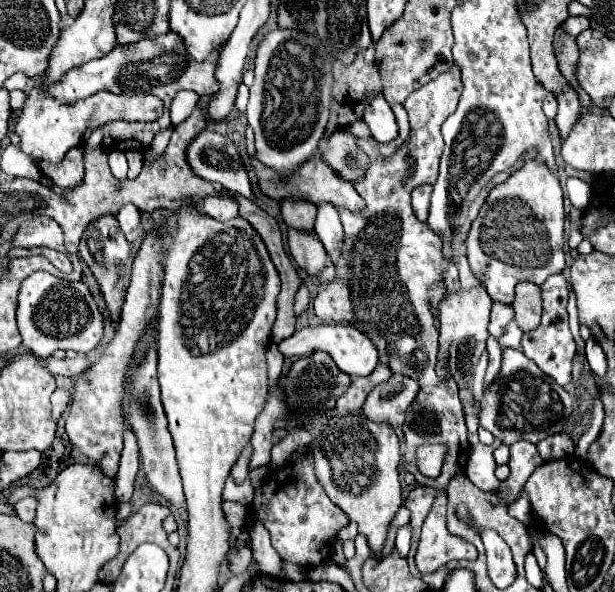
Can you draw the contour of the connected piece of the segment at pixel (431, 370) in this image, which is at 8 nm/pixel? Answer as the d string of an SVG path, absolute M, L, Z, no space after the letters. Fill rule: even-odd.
M452 65L446 73L426 83L406 99L404 107L410 117L410 135L392 157L372 157L364 177L354 183L354 189L364 199L366 207L362 211L338 209L344 225L344 243L336 263L336 277L322 285L314 299L314 311L324 323L346 321L358 331L368 333L378 347L380 363L392 367L396 373L406 373L420 383L420 393L412 407L408 407L406 421L402 425L406 441L406 471L412 473L420 485L434 487L438 491L432 511L422 525L416 551L416 565L420 573L434 573L450 561L476 561L478 557L472 543L448 533L446 529L448 495L444 487L448 487L448 479L466 469L470 443L458 397L458 385L454 379L440 377L436 373L440 347L428 287L442 279L438 271L438 263L442 259L442 237L432 231L430 225L422 225L414 217L410 205L410 193L418 185L434 185L438 179L438 163L444 149L440 125L452 111L456 111L460 93L460 69L458 65ZM420 443L448 445L448 455L438 479L420 475L416 467L416 447Z

